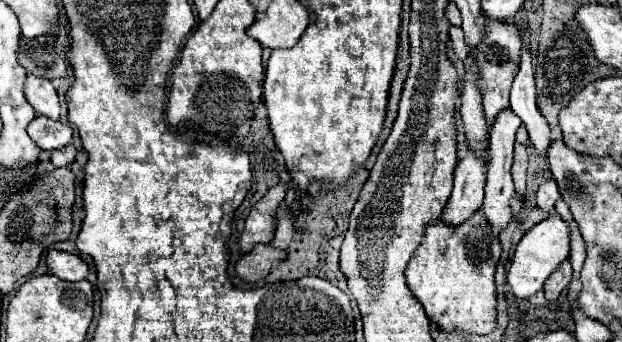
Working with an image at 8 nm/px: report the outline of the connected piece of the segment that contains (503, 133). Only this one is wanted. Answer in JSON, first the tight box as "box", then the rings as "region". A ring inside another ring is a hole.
{"box":[482,107,522,229],"region":[[[508,107],[504,111],[500,111],[494,119],[494,125],[490,129],[490,163],[488,163],[488,173],[486,173],[486,197],[484,197],[484,205],[482,205],[482,213],[486,215],[488,223],[496,229],[506,229],[508,223],[512,221],[512,211],[510,211],[510,199],[514,195],[514,183],[512,183],[512,175],[510,175],[510,167],[512,167],[512,153],[514,153],[514,135],[516,129],[522,125],[522,121],[518,119],[518,115]]]}

